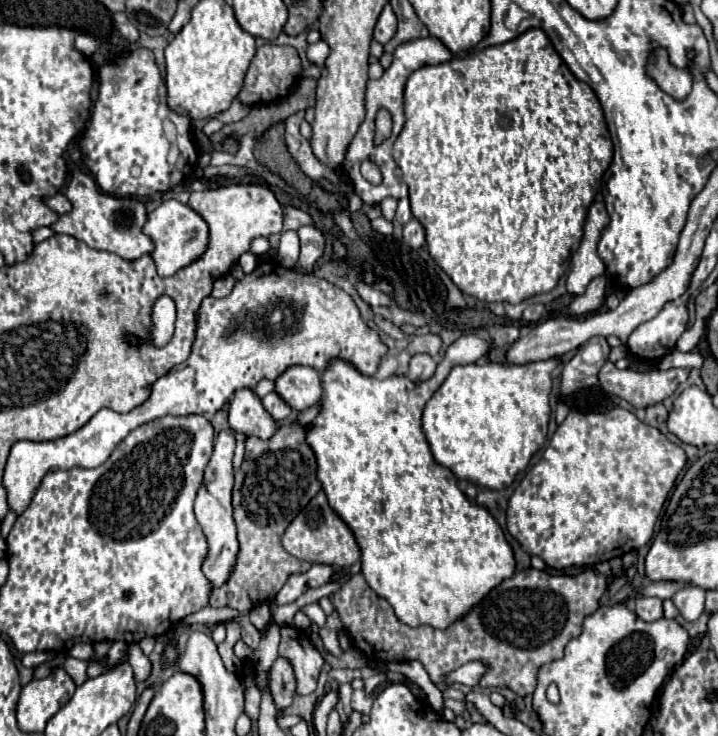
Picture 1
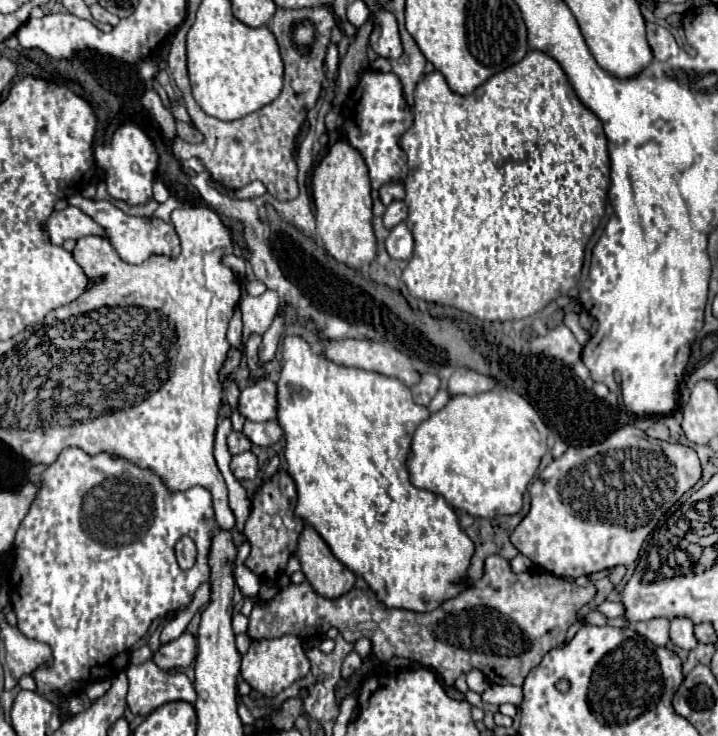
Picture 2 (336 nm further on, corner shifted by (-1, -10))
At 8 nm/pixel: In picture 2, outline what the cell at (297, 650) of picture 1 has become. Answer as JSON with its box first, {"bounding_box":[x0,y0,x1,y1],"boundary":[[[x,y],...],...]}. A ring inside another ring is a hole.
{"bounding_box":[242,636,310,698],"boundary":[[[282,636],[276,640],[252,640],[250,650],[242,656],[242,678],[266,698],[274,698],[286,690],[294,680],[300,680],[310,672],[310,662],[302,650],[302,642],[296,636]]]}

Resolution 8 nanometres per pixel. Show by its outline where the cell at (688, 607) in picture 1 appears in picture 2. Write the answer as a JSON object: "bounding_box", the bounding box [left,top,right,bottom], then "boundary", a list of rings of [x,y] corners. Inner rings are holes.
{"bounding_box":[670,618,698,650],"boundary":[[[674,618],[670,622],[670,640],[684,650],[696,648],[698,642],[694,638],[694,624],[688,618]]]}

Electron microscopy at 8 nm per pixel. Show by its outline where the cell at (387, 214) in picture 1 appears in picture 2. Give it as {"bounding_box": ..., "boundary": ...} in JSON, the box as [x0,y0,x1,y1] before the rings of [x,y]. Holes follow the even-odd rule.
{"bounding_box":[380,182,404,206],"boundary":[[[388,182],[380,188],[380,200],[388,206],[394,200],[402,200],[404,198],[404,184],[402,182]]]}

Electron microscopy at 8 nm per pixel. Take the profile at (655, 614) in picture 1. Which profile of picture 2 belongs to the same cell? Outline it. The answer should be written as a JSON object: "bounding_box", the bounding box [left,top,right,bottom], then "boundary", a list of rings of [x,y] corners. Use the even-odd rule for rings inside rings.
{"bounding_box":[634,618,670,646],"boundary":[[[652,618],[652,620],[646,620],[646,622],[636,622],[634,624],[634,630],[638,634],[642,634],[644,638],[648,638],[650,642],[654,642],[656,646],[666,646],[668,644],[668,628],[670,628],[670,622],[666,618]]]}

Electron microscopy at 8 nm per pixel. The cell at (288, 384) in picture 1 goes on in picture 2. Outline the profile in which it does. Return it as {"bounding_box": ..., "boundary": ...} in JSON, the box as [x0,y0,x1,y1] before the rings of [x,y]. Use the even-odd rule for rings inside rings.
{"bounding_box":[238,380,276,422],"boundary":[[[258,380],[240,390],[238,412],[252,422],[276,420],[276,384],[270,380]]]}

